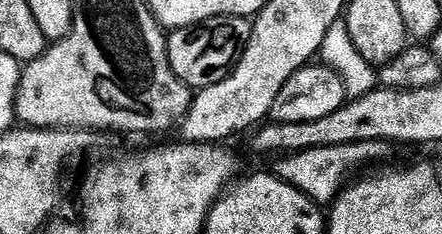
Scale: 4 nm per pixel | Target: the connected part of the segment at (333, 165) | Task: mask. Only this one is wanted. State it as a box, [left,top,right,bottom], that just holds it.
[274,141,388,205]

